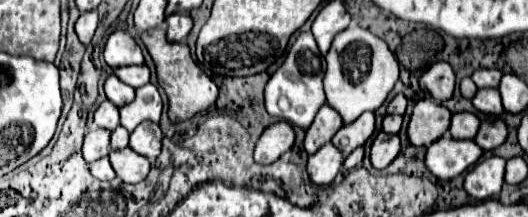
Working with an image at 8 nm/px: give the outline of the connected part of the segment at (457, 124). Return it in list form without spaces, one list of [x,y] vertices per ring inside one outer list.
[[[456,113],[452,115],[450,135],[454,139],[474,139],[480,129],[480,119],[474,113]]]

